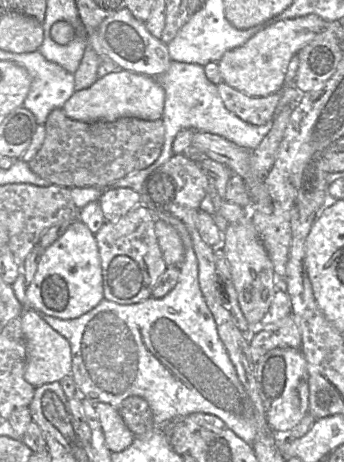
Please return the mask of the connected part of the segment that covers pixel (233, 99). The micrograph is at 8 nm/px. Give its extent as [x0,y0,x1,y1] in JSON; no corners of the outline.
[217,81,282,126]

